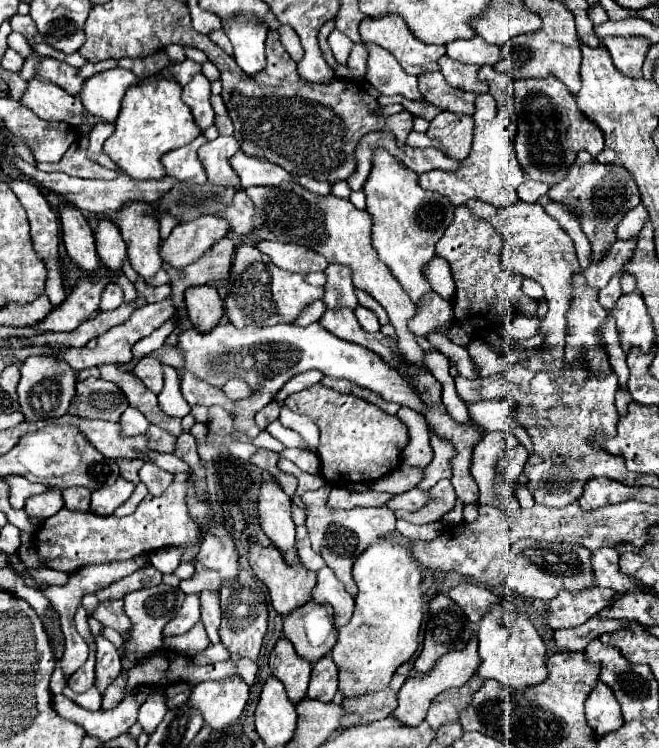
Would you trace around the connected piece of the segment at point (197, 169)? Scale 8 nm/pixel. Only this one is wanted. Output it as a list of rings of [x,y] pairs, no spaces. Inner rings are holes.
[[[201,134],[193,142],[189,142],[187,146],[181,146],[181,148],[171,150],[169,154],[165,154],[161,158],[161,162],[163,162],[165,170],[167,170],[167,174],[177,178],[177,180],[181,180],[181,182],[205,184],[207,182],[207,174],[205,174],[203,164],[197,158],[197,150],[205,142],[207,142],[207,138]]]

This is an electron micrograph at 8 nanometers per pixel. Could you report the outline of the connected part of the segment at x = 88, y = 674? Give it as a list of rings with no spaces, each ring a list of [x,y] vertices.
[[[90,652],[87,662],[75,672],[69,676],[69,688],[73,692],[85,692],[89,690],[89,686],[94,685],[95,680],[95,664],[96,664],[96,652]]]

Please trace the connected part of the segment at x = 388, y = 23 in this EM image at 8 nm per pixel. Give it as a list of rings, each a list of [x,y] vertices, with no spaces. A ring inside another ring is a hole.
[[[389,14],[389,16],[383,16],[383,18],[365,18],[361,22],[361,26],[359,26],[359,32],[361,32],[361,40],[365,44],[367,42],[369,44],[377,44],[377,46],[389,50],[397,58],[397,62],[401,64],[401,68],[407,74],[413,74],[413,76],[439,70],[437,60],[445,54],[443,46],[429,46],[429,44],[423,44],[421,40],[417,40],[411,34],[411,30],[407,28],[407,24],[401,20],[401,16],[397,16],[397,14]]]

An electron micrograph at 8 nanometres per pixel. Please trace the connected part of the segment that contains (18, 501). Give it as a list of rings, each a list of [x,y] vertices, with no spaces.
[[[7,476],[7,480],[9,480],[9,486],[11,486],[9,502],[15,510],[24,508],[29,496],[33,496],[33,494],[43,494],[43,492],[49,490],[45,484],[33,484],[33,482],[25,480],[23,476]]]

